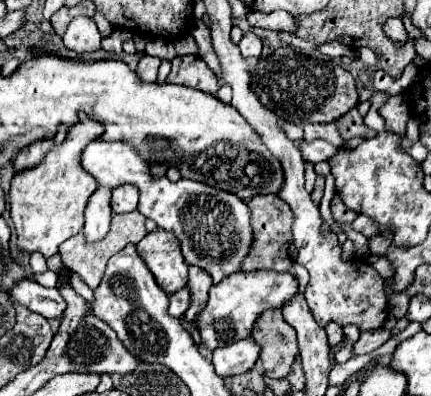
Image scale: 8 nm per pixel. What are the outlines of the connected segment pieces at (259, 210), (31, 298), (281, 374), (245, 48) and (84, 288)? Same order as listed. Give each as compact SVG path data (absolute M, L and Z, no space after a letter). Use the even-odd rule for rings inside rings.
M258 195L248 201L248 207L252 211L252 229L254 229L254 245L250 255L242 263L242 271L258 271L258 269L270 269L270 271L290 271L296 261L296 245L292 243L292 211L288 203L284 203L276 195Z
M24 279L20 283L16 283L16 287L12 287L10 295L26 305L30 311L46 317L46 319L62 319L64 315L64 309L66 309L66 303L60 295L60 291L54 287L54 289L46 289L30 279Z
M282 309L266 311L256 321L252 337L262 347L260 361L264 363L264 375L270 377L270 379L286 379L292 373L294 359L298 357L298 341L296 341L296 331L282 319Z
M252 31L242 37L242 41L240 41L238 47L240 47L240 53L244 55L244 59L258 59L260 53L262 53L262 41Z
M71 273L70 284L74 290L82 296L87 302L93 303L94 295L93 291L80 279L76 273Z

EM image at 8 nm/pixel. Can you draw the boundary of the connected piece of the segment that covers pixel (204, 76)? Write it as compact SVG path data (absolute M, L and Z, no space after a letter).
M184 55L184 57L172 59L172 71L170 71L168 83L186 85L212 95L220 87L216 73L196 55Z

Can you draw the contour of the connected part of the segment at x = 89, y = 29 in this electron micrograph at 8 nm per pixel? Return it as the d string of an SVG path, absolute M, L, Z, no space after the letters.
M76 17L66 33L64 33L64 45L66 49L78 53L78 55L84 55L84 53L92 53L92 51L98 51L100 49L100 33L98 33L98 27L92 19L88 17Z

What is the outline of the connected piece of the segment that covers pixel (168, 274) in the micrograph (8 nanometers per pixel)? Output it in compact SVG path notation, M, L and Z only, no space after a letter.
M156 231L148 233L136 249L140 257L152 271L156 283L166 293L176 293L186 287L188 281L188 267L180 255L180 243L172 233Z

